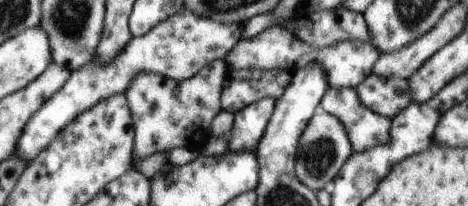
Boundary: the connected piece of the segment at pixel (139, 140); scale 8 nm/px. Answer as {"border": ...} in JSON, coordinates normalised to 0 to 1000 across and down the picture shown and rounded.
{"border":[[[466,286],[436,320],[410,379],[385,398],[327,350],[291,359],[267,447],[274,515],[280,515],[282,592],[286,592],[284,786],[295,791],[306,767],[321,762],[323,748],[374,718],[423,728],[449,660],[451,592],[474,544],[468,466],[487,364],[487,311]]]}

